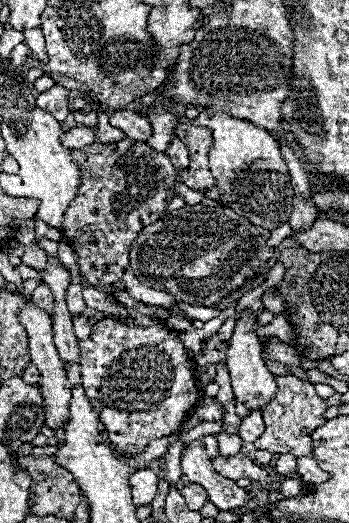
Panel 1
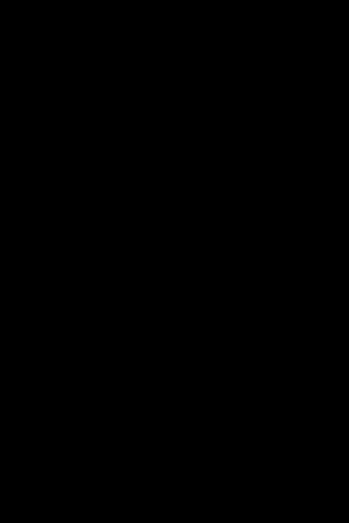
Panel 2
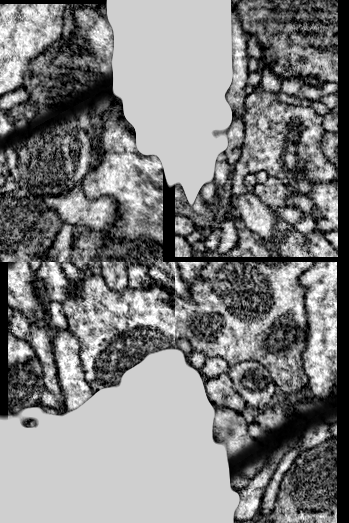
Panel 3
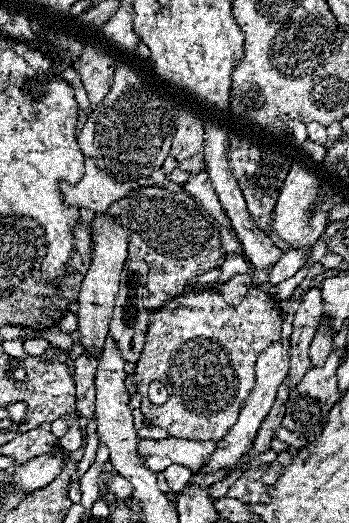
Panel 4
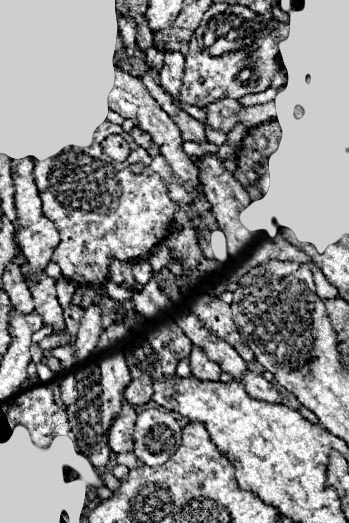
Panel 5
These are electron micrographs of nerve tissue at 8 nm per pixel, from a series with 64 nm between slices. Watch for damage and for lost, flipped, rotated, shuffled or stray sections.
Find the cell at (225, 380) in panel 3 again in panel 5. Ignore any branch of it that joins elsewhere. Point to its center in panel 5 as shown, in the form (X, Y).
(120, 439)

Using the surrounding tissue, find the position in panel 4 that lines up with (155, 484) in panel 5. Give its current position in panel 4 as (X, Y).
(314, 104)

